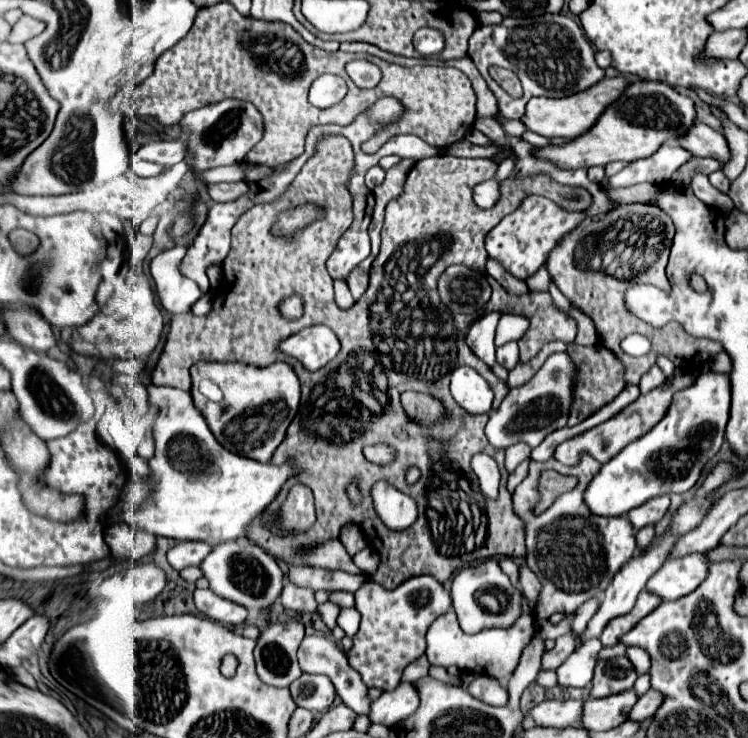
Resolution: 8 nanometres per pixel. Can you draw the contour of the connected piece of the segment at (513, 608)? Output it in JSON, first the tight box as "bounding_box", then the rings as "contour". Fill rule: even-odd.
{"bounding_box":[451,560,521,634],"contour":[[[487,560],[475,568],[465,568],[461,570],[455,578],[453,578],[453,586],[451,586],[451,598],[453,598],[453,606],[457,612],[457,620],[461,624],[461,628],[465,632],[477,634],[485,628],[509,628],[519,616],[521,616],[521,592],[519,588],[515,588],[511,584],[511,580],[507,578],[507,574],[501,572],[497,560]],[[485,598],[497,598],[497,610],[491,612],[487,606]]]}

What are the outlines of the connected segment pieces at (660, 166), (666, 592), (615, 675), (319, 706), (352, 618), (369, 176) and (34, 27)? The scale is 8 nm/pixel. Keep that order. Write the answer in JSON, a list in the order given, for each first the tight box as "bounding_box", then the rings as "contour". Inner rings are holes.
[{"bounding_box":[609,144,693,188],"contour":[[[663,144],[653,156],[635,160],[629,168],[611,176],[609,186],[611,188],[625,188],[625,186],[633,186],[639,182],[649,182],[649,184],[669,182],[671,174],[679,166],[689,162],[691,158],[693,158],[693,154],[681,146]]]},{"bounding_box":[649,552,709,600],"contour":[[[695,552],[681,558],[671,558],[649,578],[649,592],[661,596],[663,600],[679,600],[691,594],[709,574],[709,558],[703,552]]]},{"bounding_box":[591,656,637,698],"contour":[[[627,656],[599,660],[595,666],[595,674],[593,674],[591,696],[605,698],[609,694],[625,692],[625,690],[633,688],[635,680],[637,680],[637,674],[635,674],[633,666],[629,664]]]},{"bounding_box":[289,674,335,712],"contour":[[[301,674],[295,682],[291,682],[289,690],[293,702],[311,712],[325,712],[335,698],[333,682],[329,682],[323,674]]]},{"bounding_box":[337,608,359,638],"contour":[[[343,608],[339,618],[337,618],[337,624],[345,630],[347,636],[353,638],[359,630],[359,612],[357,612],[357,608]]]},{"bounding_box":[365,166,385,188],"contour":[[[373,166],[365,176],[366,185],[369,186],[369,188],[375,188],[377,184],[381,184],[381,182],[383,182],[383,178],[385,178],[383,174],[385,174],[385,170],[383,170],[383,168]]]},{"bounding_box":[7,16,45,44],"contour":[[[21,16],[13,24],[7,42],[11,42],[11,44],[25,44],[27,40],[39,36],[43,30],[45,30],[45,22],[33,18],[33,16]]]}]

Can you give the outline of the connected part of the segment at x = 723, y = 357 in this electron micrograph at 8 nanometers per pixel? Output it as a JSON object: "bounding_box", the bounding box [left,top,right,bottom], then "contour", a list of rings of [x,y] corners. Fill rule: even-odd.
{"bounding_box":[711,352,731,374],"contour":[[[725,352],[717,354],[713,360],[711,360],[711,370],[713,372],[721,372],[721,374],[729,374],[731,372],[731,360]]]}

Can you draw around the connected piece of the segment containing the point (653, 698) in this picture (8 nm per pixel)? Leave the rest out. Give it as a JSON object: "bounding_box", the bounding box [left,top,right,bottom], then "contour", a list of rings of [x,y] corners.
{"bounding_box":[627,690,661,722],"contour":[[[649,690],[649,692],[643,694],[643,696],[635,702],[635,706],[629,710],[627,720],[629,720],[629,722],[647,720],[647,718],[651,718],[651,716],[655,714],[655,710],[657,710],[659,704],[661,704],[661,694],[657,694],[655,690]]]}

